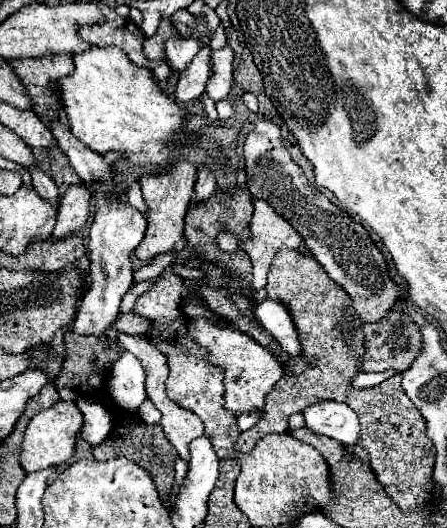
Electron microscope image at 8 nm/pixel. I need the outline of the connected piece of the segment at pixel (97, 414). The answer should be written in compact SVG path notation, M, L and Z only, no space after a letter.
M79 397L75 401L79 411L83 413L83 427L79 431L79 439L89 445L99 445L111 431L111 413L97 401Z

